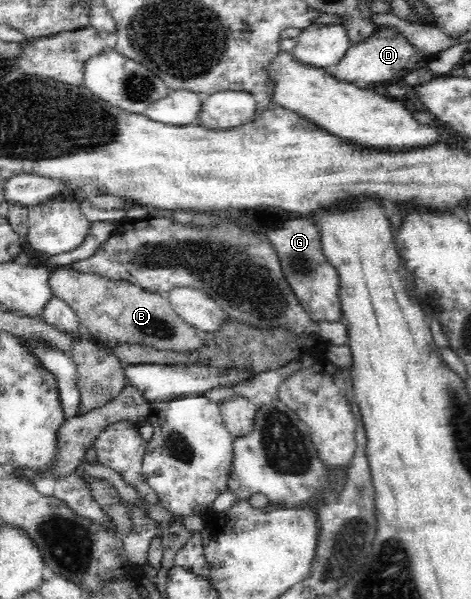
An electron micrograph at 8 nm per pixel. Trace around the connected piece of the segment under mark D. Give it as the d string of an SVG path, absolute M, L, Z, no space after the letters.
M385 28L380 34L366 42L350 45L345 55L335 63L335 67L331 65L327 68L327 72L343 83L355 84L363 88L375 82L389 81L396 77L402 78L410 69L428 60L426 55L420 54L411 44L407 43L407 40L397 33L397 30Z

